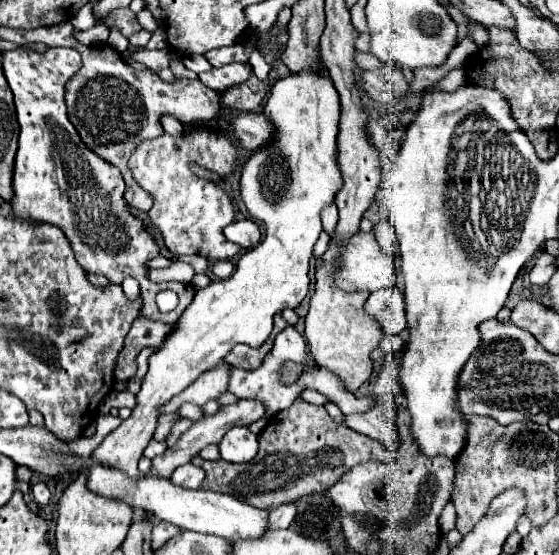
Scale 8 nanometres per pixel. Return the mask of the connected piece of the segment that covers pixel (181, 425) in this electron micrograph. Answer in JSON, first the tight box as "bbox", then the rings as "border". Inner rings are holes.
{"bbox":[167,418,193,440],"border":[[[179,418],[179,420],[175,422],[175,426],[171,428],[171,432],[169,432],[167,440],[177,440],[185,430],[189,430],[189,428],[191,428],[191,424],[193,424],[193,422],[189,422],[189,420],[185,420],[185,418]]]}

